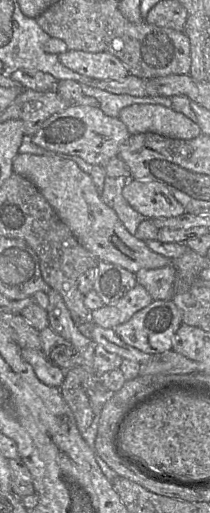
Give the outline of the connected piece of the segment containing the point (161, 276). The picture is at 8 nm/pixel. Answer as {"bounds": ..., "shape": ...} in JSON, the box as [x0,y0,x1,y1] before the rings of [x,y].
{"bounds":[135,264,175,300],"shape":[[[172,264],[135,273],[137,283],[145,287],[153,300],[172,300],[175,268]]]}

